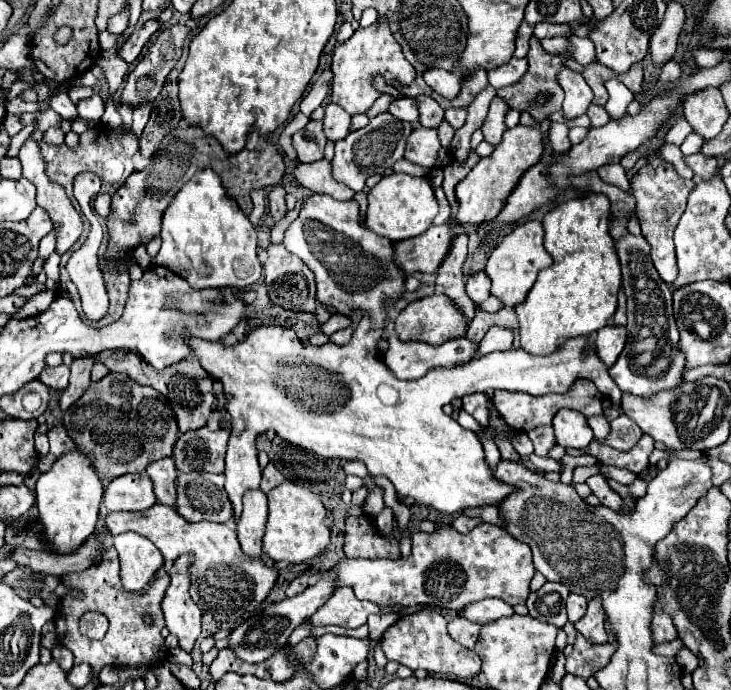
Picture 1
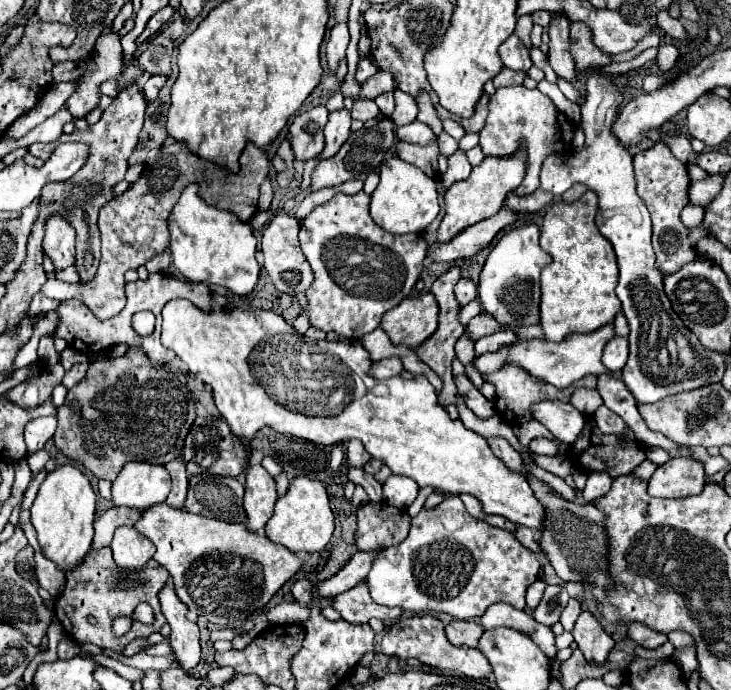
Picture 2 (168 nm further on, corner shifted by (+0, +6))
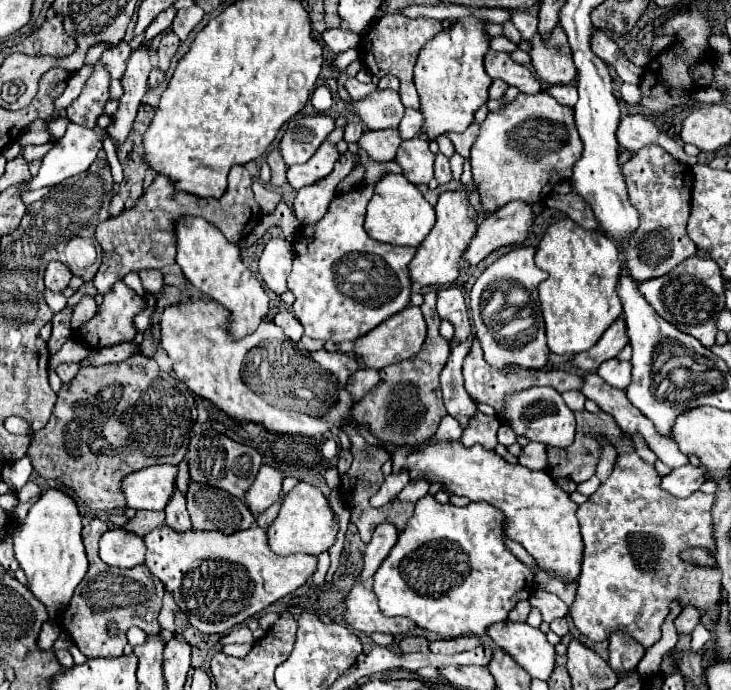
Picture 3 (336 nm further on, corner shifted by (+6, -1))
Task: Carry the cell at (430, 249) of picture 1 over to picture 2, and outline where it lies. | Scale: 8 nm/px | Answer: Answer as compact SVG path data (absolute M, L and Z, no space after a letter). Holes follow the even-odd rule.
M500 209L494 217L480 221L472 227L466 227L464 231L460 231L460 235L456 235L456 239L450 239L448 243L440 243L434 241L428 247L428 257L434 263L454 263L458 259L464 257L474 257L478 251L482 251L484 247L490 245L490 241L494 239L494 235L508 227L510 223L514 223L514 211L510 209Z

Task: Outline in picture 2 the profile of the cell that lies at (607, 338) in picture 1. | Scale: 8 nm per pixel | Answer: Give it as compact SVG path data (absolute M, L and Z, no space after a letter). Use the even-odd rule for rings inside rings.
M614 335L606 347L604 347L604 355L602 355L602 363L614 371L614 373L620 373L620 367L624 367L628 359L628 339L626 337L620 337L620 335Z

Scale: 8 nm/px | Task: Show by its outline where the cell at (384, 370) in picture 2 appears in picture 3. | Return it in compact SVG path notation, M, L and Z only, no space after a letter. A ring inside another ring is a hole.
M358 370L356 374L350 376L350 382L346 384L346 390L350 390L354 402L360 402L360 398L364 398L364 394L368 394L376 384L378 384L380 376L378 370Z

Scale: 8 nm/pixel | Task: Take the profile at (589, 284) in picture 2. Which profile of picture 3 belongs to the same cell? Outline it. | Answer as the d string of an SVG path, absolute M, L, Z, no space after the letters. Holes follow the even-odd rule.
M564 218L546 230L536 250L536 264L548 272L548 280L538 286L548 348L554 354L590 350L622 314L622 302L616 292L618 274L622 272L618 246L602 232L584 230L574 220Z

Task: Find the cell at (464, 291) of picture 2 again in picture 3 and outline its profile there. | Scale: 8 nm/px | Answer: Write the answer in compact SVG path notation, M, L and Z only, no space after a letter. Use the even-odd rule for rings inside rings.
M456 286L442 288L438 290L438 302L436 302L438 314L442 320L448 320L454 326L454 340L462 342L468 338L472 332L470 320L468 320L468 310L462 292Z

